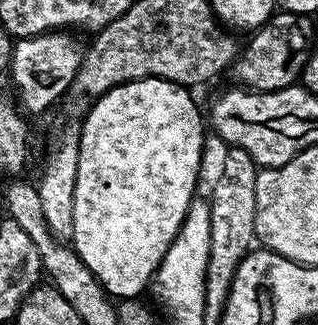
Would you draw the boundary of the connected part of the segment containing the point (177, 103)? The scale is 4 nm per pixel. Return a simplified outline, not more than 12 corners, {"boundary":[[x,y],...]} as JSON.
{"boundary":[[127,81],[80,122],[73,250],[137,299],[195,200],[184,85]]}

